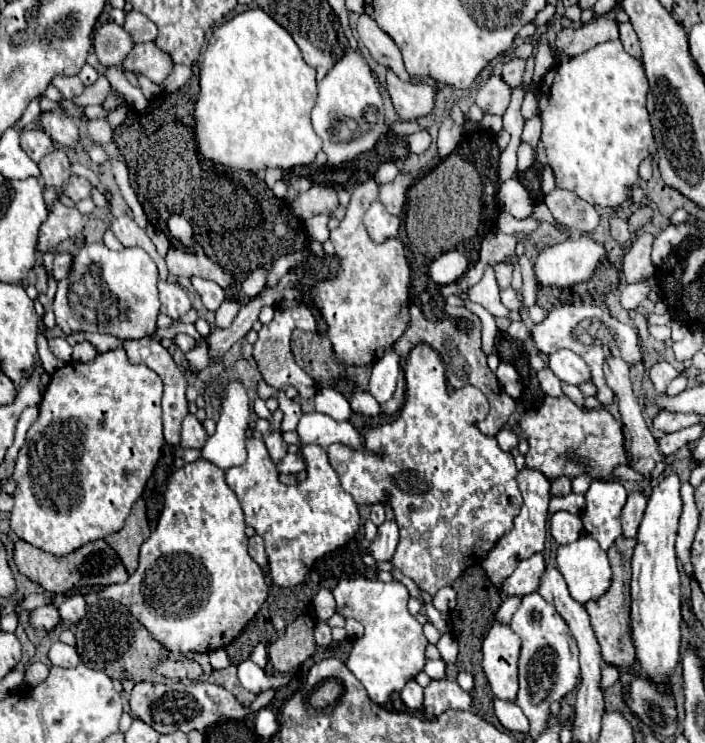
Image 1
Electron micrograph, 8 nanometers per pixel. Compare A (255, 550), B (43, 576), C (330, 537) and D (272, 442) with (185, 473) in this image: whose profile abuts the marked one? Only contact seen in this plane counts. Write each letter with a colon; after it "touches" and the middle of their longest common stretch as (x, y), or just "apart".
A: touches (252, 557)
B: touches (114, 583)
C: touches (236, 497)
D: apart

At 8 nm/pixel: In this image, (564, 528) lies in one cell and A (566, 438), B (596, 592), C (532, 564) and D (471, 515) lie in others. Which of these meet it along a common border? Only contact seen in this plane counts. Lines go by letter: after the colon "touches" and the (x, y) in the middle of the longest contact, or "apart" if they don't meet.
A: apart
B: touches (572, 541)
C: apart
D: apart

